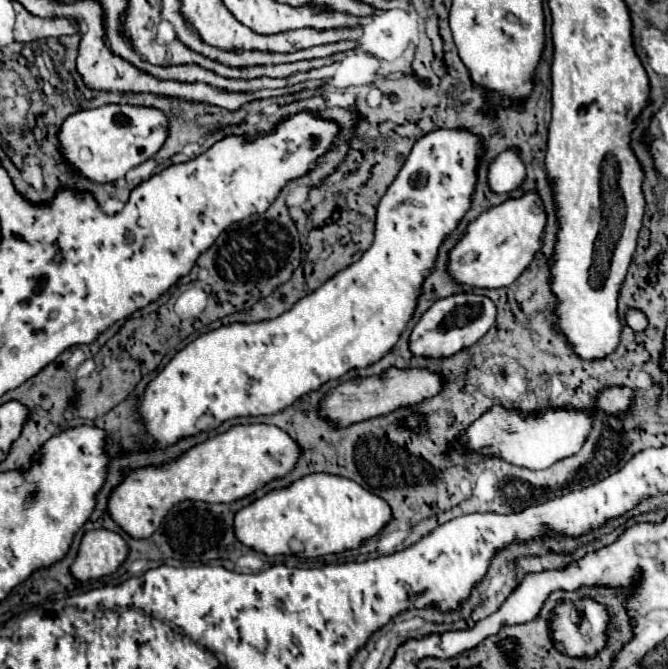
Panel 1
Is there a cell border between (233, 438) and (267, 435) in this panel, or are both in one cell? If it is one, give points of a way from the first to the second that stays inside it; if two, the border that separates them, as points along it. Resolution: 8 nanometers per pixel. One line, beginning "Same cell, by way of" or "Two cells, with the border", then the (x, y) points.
Same cell, by way of (257, 444)

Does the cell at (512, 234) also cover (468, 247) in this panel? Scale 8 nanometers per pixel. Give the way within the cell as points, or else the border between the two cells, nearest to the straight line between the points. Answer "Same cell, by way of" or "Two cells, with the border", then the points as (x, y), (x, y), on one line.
Same cell, by way of (491, 241)

